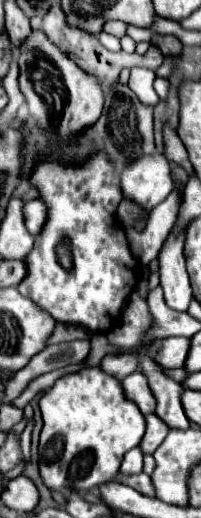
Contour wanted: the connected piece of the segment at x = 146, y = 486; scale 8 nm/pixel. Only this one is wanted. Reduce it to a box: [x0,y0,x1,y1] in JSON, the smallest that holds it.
[126,473,156,497]

